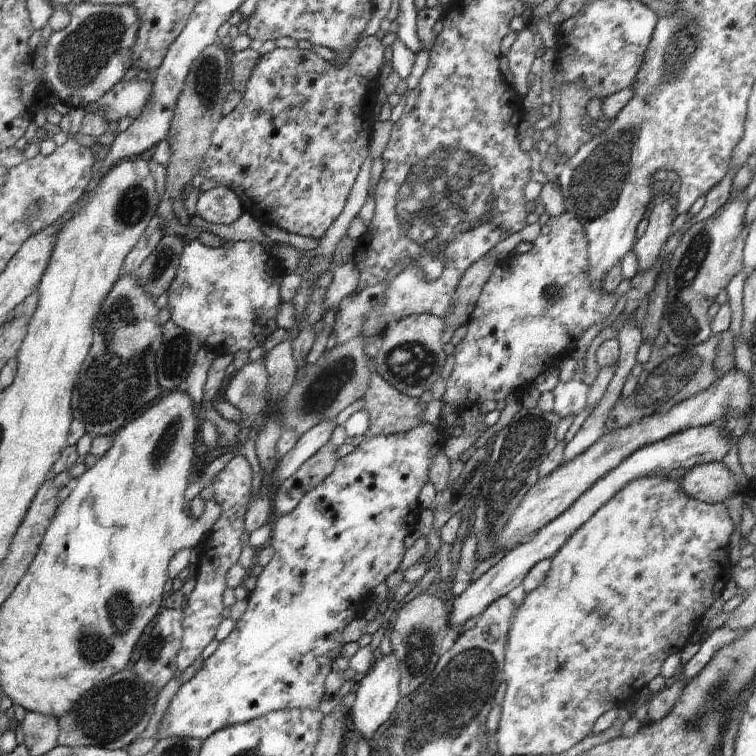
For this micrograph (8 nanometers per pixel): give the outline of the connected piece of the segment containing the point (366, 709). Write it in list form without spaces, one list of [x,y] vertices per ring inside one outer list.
[[[392,652],[390,656],[382,656],[381,659],[376,660],[357,684],[356,700],[353,706],[349,706],[349,710],[351,710],[352,724],[354,724],[353,731],[358,732],[361,738],[369,741],[378,728],[393,715],[402,697],[399,691],[400,677],[398,659]]]

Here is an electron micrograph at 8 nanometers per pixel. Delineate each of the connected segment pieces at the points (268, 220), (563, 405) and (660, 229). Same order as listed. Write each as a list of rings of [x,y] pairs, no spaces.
[[[374,36],[365,37],[349,54],[345,63],[341,65],[335,65],[331,61],[322,59],[313,50],[300,49],[298,46],[291,49],[276,47],[269,53],[262,55],[247,82],[246,90],[242,93],[242,100],[232,112],[224,115],[216,125],[211,136],[211,147],[200,163],[199,174],[206,176],[206,178],[212,178],[212,180],[216,180],[220,185],[227,186],[229,189],[231,188],[241,200],[244,212],[251,214],[261,225],[278,226],[278,228],[282,228],[282,230],[286,230],[290,234],[321,239],[343,211],[362,163],[369,156],[370,135],[373,124],[377,121],[376,108],[378,103],[376,96],[380,89],[377,78],[380,76],[388,56],[387,51],[380,42],[381,40]]]
[[[575,379],[559,381],[552,390],[555,396],[554,411],[561,419],[581,412],[585,408],[588,391],[589,386],[584,382]]]
[[[663,188],[661,193],[664,195],[663,203],[654,205],[644,235],[635,242],[634,254],[636,254],[637,268],[640,273],[656,264],[662,248],[673,232],[672,225],[676,215],[673,210],[675,202],[665,193]]]

